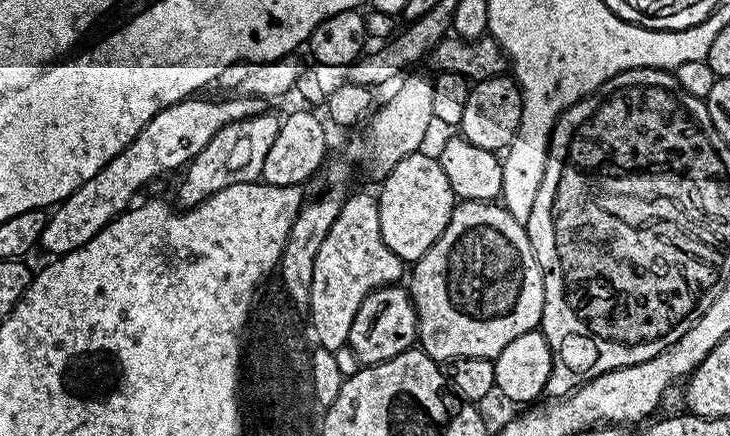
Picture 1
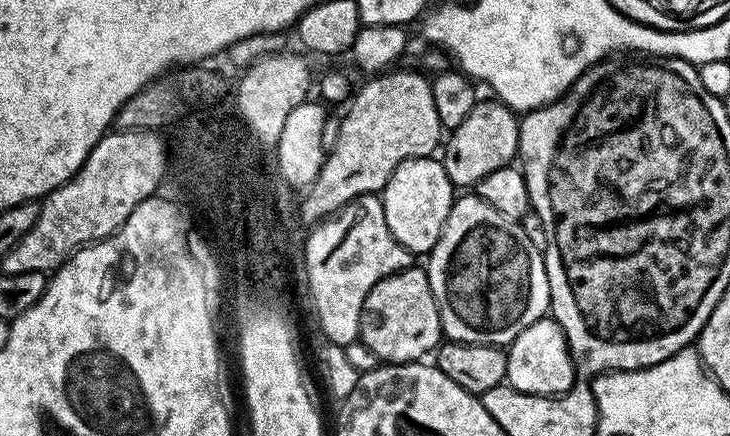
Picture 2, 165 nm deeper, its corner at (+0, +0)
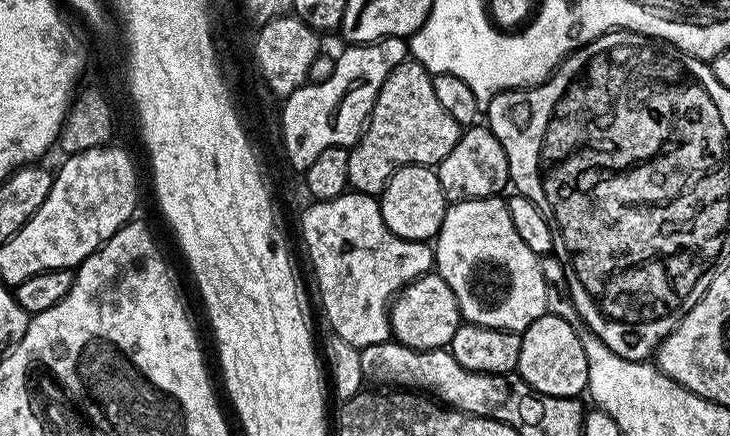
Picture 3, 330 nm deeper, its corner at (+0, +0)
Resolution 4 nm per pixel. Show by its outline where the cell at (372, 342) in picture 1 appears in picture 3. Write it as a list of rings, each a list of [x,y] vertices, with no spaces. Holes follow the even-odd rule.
[[[429,274],[419,276],[396,293],[390,305],[388,321],[397,344],[415,351],[434,351],[447,349],[450,338],[454,338],[454,330],[460,328],[462,317],[458,310],[458,298],[454,298],[454,290],[446,286],[439,274]]]

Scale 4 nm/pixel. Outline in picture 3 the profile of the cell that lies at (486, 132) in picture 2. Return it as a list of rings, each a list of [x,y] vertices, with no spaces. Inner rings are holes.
[[[486,126],[465,127],[454,150],[440,160],[435,173],[440,179],[444,199],[448,202],[500,196],[503,188],[507,189],[510,184],[506,150],[502,150],[502,142],[498,142],[498,138],[494,138]]]

